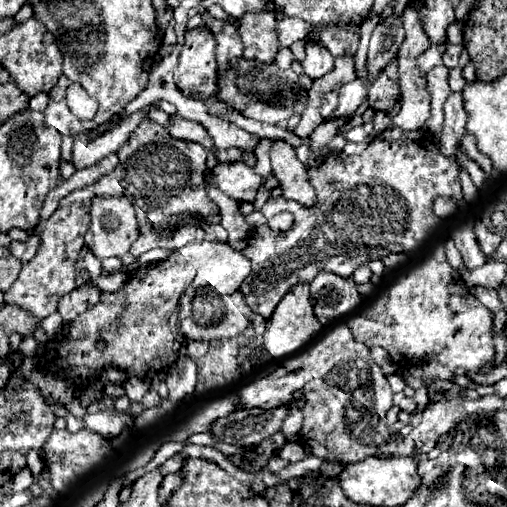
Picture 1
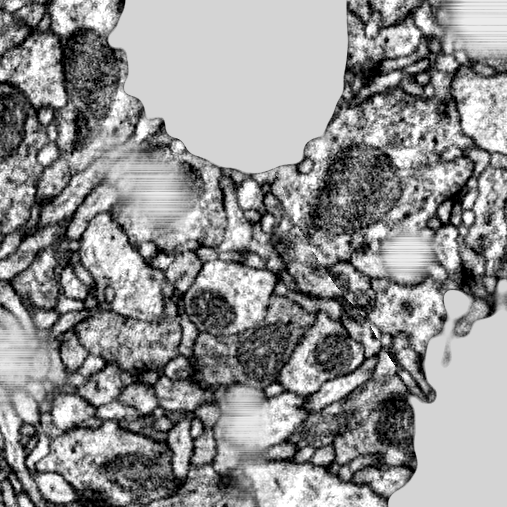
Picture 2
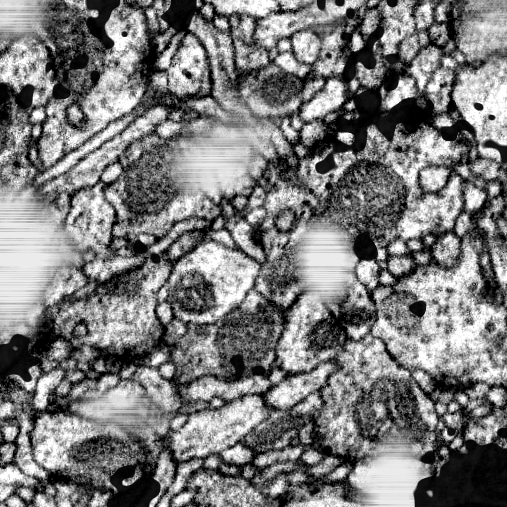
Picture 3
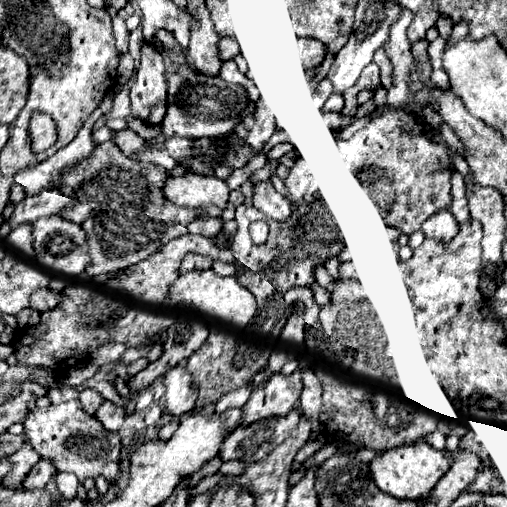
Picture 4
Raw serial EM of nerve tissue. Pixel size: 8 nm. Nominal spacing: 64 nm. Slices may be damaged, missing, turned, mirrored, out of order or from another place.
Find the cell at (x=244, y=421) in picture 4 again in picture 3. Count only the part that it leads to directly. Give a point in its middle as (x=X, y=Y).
(x=288, y=393)

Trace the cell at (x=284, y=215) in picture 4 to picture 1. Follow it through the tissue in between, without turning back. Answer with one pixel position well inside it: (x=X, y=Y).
(x=293, y=182)

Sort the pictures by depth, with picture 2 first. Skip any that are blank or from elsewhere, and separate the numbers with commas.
2, 3, 1, 4

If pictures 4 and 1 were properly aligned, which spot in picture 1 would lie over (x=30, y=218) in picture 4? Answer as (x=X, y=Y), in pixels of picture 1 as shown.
(x=82, y=185)

